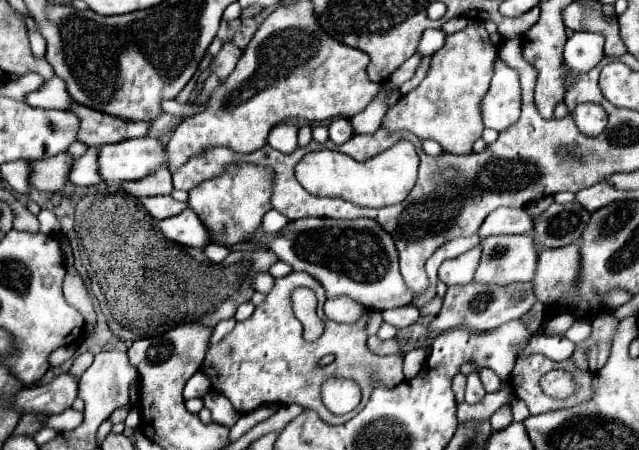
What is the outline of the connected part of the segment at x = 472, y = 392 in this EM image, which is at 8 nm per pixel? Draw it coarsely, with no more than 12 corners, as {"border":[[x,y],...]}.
{"border":[[478,372],[468,374],[466,402],[476,404],[484,398],[486,390]]}

